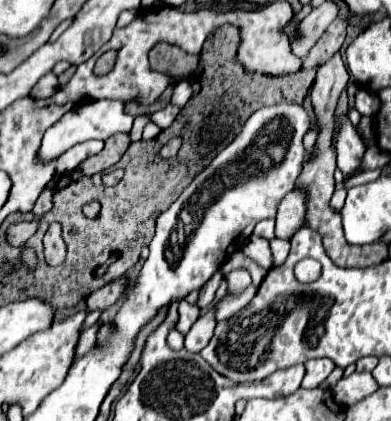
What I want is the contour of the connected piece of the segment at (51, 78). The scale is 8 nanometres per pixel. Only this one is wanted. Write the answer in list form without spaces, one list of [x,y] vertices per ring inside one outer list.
[[[48,73],[48,75],[44,75],[44,77],[36,83],[36,87],[32,89],[32,97],[34,97],[34,99],[50,97],[58,87],[60,87],[60,85],[58,85],[58,77],[56,77],[54,73]]]

